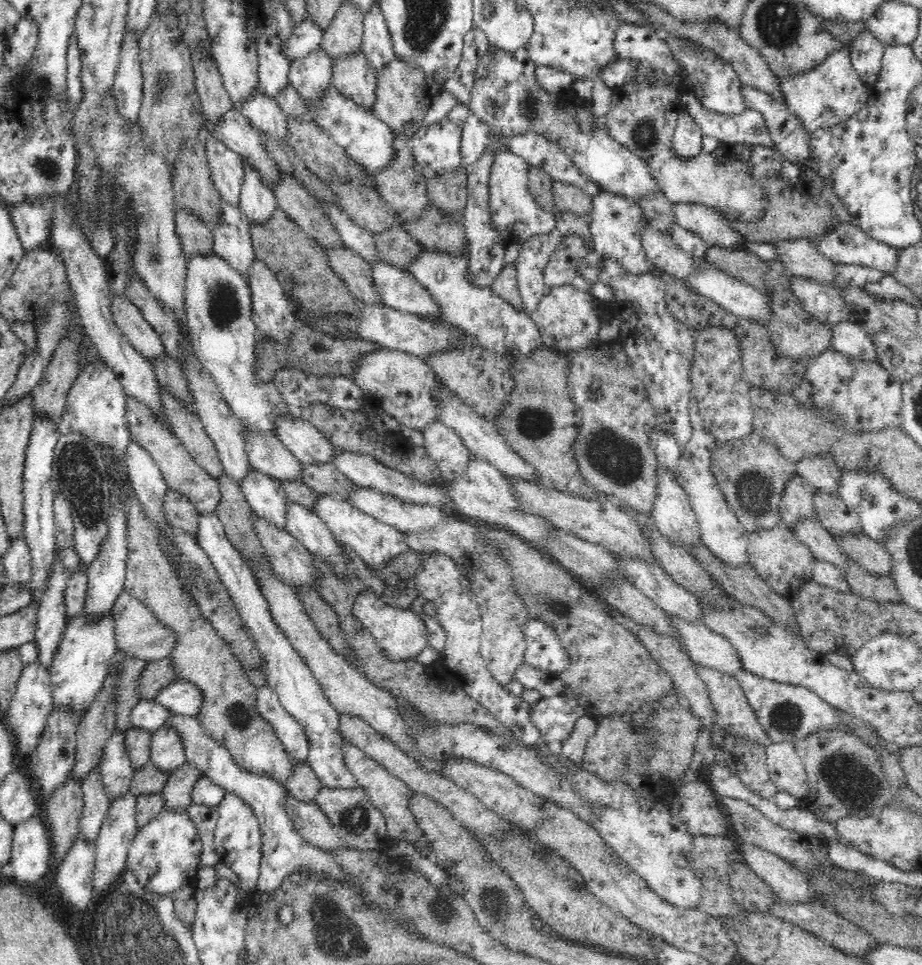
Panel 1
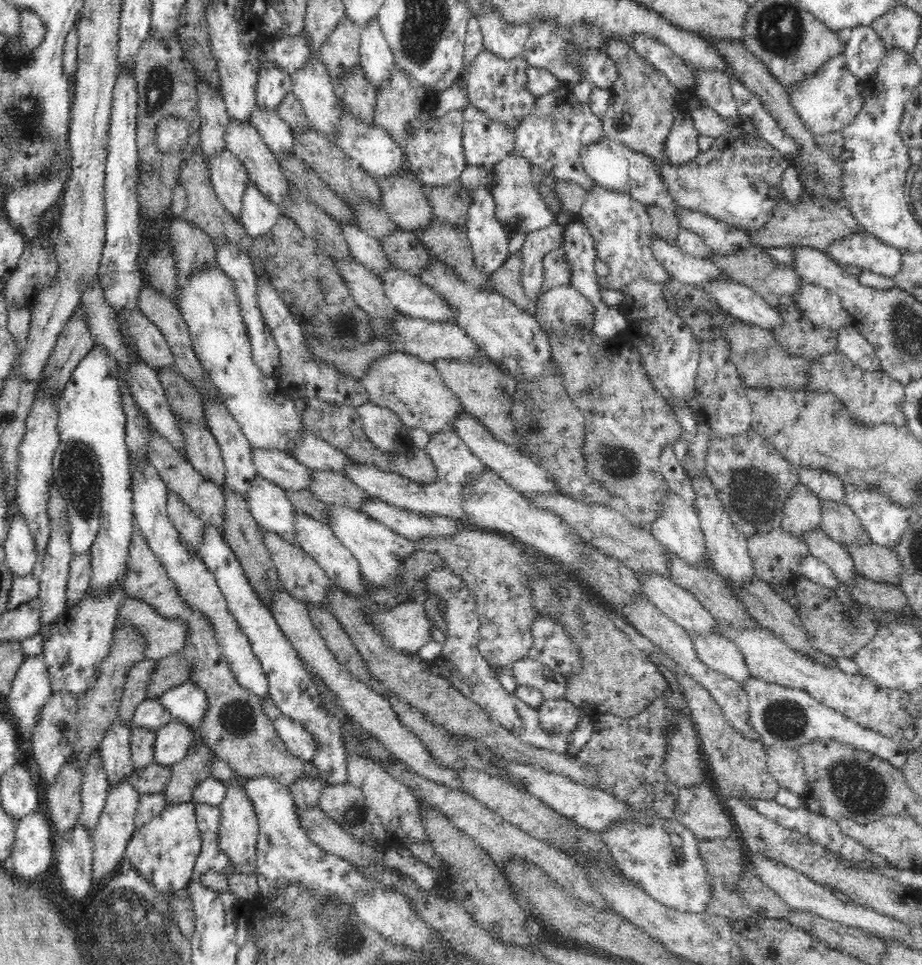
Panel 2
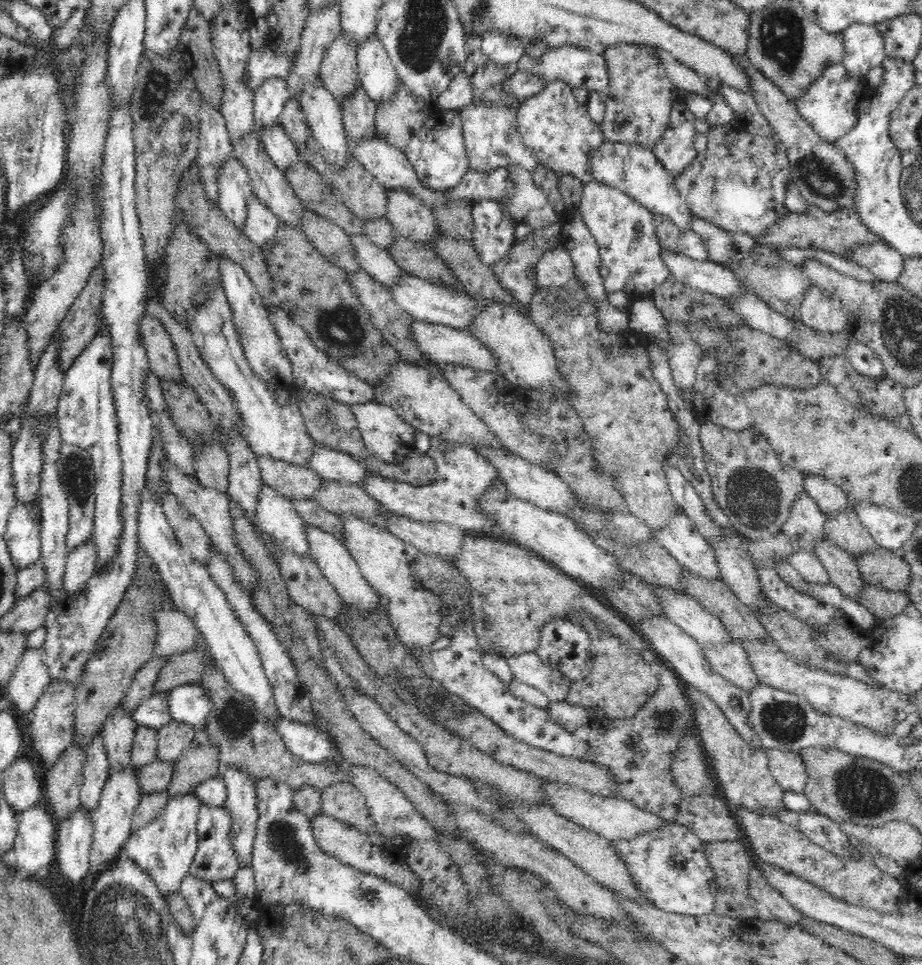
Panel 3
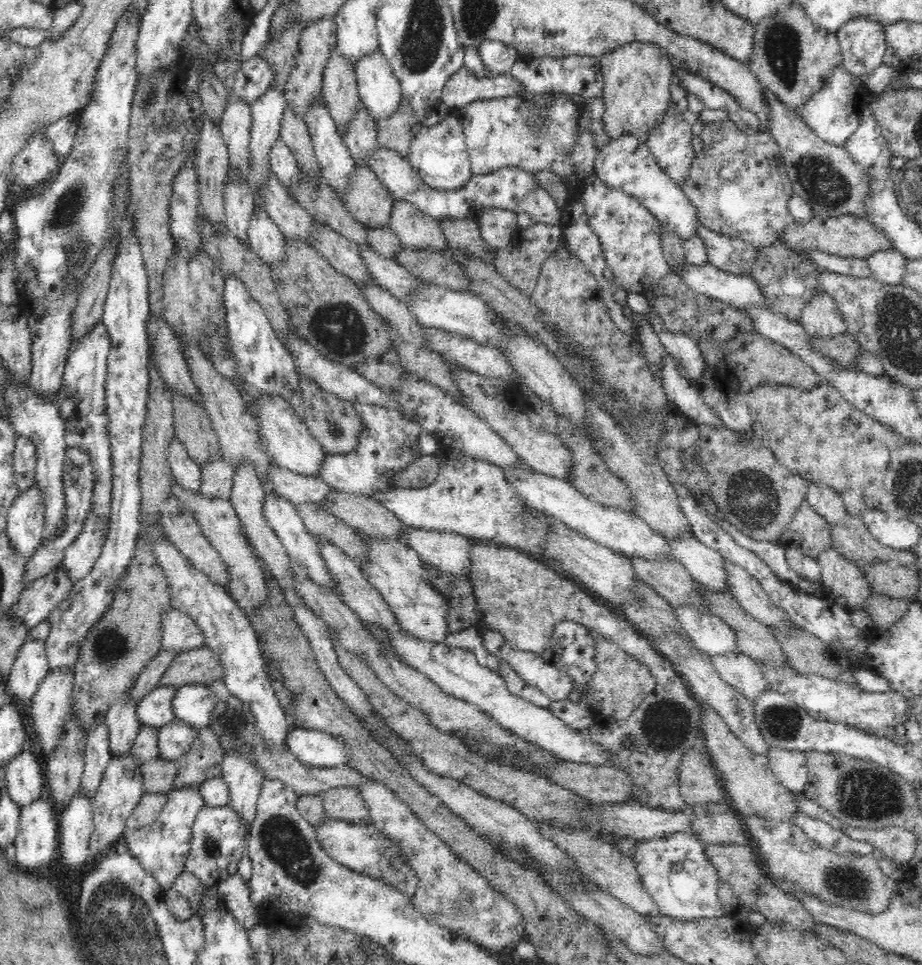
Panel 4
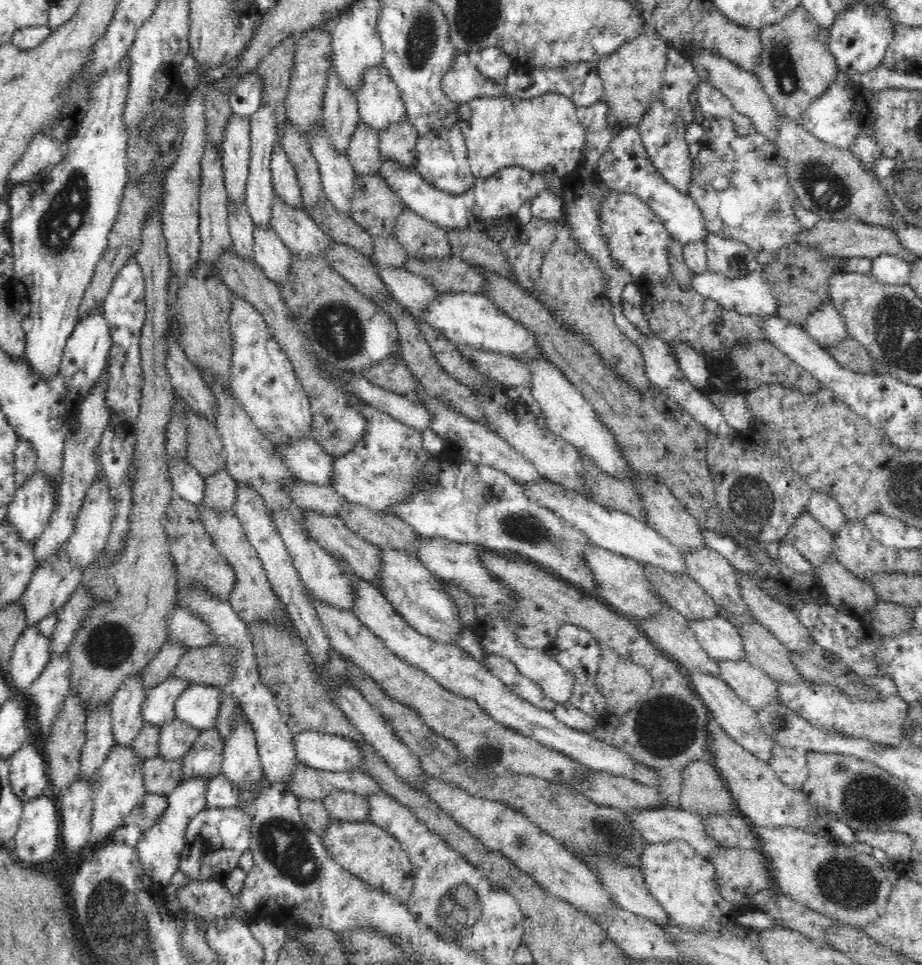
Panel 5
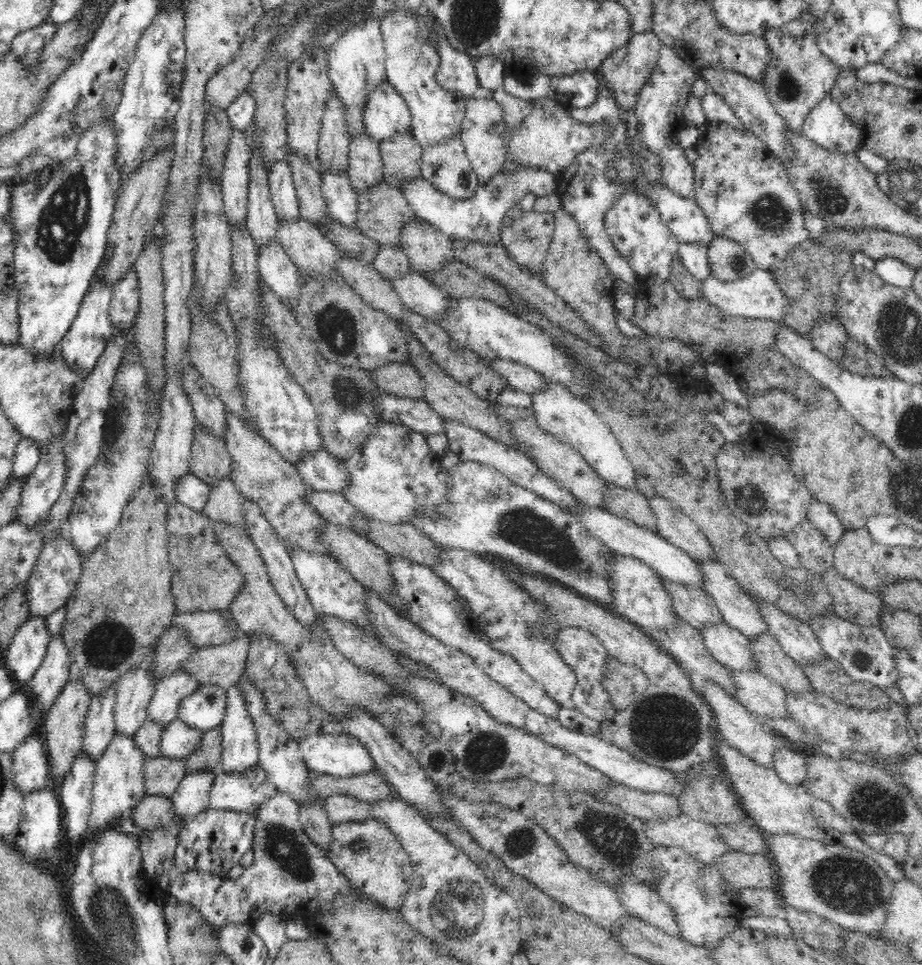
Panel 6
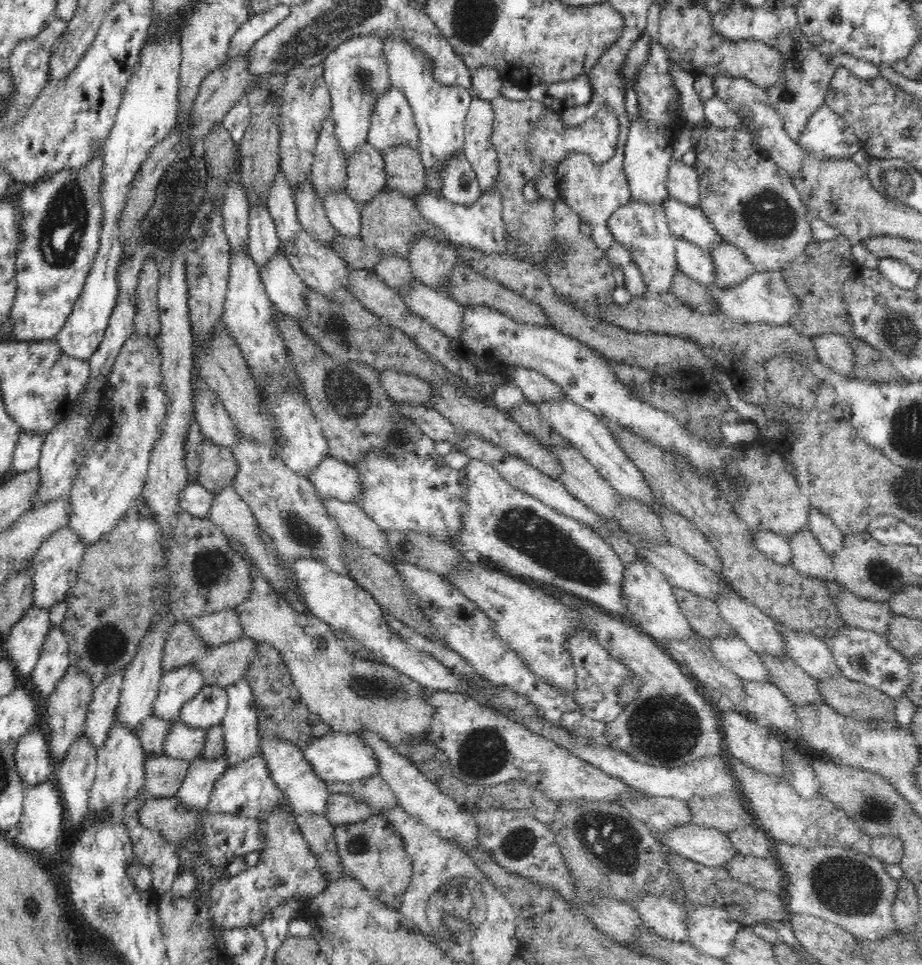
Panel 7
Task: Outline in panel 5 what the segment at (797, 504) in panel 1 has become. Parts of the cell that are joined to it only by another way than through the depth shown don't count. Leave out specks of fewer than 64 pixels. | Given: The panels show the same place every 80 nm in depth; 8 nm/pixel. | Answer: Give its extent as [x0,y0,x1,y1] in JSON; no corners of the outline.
[781,508,833,569]

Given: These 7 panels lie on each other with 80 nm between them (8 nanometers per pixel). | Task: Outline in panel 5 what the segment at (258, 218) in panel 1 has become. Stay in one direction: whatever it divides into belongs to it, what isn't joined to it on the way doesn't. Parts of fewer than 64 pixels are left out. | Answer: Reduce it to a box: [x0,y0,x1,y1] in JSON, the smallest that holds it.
[254,225,292,289]

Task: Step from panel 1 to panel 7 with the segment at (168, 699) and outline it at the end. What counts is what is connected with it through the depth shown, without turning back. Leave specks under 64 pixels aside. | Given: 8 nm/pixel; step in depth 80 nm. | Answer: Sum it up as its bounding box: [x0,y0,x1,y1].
[178,684,227,729]

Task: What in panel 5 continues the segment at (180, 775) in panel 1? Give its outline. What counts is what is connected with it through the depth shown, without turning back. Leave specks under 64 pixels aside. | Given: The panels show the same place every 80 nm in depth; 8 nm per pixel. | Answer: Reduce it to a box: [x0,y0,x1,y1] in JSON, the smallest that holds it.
[182,728,223,782]

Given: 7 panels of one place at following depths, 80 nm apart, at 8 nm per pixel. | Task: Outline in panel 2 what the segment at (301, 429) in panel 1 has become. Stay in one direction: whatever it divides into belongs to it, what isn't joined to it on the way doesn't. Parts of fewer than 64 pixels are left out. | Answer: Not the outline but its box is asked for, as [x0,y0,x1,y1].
[293,428,353,474]

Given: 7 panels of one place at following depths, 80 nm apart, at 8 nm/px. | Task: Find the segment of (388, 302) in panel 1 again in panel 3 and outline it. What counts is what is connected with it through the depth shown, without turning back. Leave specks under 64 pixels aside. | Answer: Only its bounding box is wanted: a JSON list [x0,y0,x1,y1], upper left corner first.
[390,271,477,330]

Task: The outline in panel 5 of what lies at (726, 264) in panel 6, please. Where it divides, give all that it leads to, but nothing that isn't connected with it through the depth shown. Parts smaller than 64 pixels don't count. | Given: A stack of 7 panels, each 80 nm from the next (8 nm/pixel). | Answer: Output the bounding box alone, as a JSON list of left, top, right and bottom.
[707,232,761,278]

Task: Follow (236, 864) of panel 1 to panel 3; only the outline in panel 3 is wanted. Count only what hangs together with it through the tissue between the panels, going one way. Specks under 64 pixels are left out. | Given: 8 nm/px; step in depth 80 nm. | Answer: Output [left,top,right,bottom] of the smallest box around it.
[220,766,259,866]

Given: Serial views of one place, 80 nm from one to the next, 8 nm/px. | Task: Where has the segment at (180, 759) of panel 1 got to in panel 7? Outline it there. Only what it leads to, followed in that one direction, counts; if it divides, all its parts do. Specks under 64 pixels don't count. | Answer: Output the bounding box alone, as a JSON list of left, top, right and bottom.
[164,720,207,761]

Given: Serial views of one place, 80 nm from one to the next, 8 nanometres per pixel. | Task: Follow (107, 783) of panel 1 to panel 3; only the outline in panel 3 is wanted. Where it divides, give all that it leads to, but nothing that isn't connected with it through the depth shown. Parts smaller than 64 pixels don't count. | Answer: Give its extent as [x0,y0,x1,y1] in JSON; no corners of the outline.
[102,704,138,770]

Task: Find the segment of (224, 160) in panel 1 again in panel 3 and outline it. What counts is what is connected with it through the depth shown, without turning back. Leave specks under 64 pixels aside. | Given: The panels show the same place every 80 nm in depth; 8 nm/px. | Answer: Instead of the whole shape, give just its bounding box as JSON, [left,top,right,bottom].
[217,157,255,231]

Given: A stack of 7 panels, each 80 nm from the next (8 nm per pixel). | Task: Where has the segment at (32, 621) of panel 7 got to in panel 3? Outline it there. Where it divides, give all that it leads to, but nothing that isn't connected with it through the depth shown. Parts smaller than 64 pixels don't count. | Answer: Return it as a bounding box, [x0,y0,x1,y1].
[5,648,51,714]

